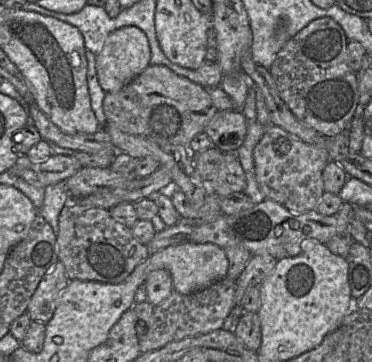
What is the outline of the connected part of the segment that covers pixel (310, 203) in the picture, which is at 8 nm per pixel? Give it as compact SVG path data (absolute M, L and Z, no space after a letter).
M268 125L254 148L255 176L266 199L287 210L302 214L316 208L324 191L322 172L331 162L328 151L307 144L297 136L275 125Z

